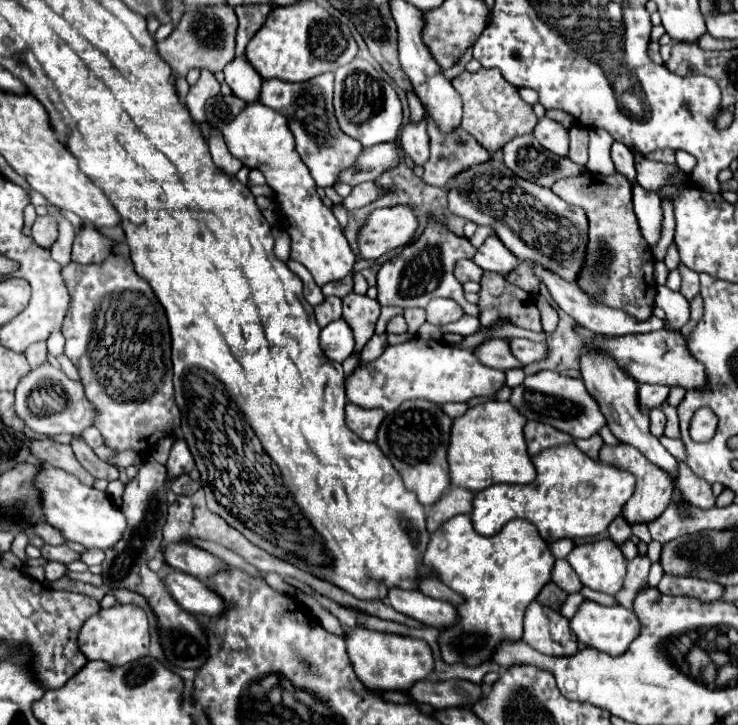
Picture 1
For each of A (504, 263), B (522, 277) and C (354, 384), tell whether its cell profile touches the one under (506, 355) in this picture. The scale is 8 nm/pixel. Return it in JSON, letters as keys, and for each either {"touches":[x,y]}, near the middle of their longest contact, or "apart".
{"A":"apart","B":"apart","C":{"touches":[486,364]}}

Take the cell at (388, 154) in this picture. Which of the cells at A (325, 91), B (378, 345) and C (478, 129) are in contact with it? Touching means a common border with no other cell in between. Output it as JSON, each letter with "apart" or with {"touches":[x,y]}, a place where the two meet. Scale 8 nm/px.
{"A":{"touches":[348,165]},"B":"apart","C":"apart"}

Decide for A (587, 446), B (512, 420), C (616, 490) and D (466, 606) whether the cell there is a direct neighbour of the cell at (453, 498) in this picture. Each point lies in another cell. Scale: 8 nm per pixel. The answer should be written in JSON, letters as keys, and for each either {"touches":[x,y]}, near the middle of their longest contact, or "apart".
{"A":"apart","B":{"touches":[463,488]},"C":{"touches":[472,504]},"D":{"touches":[449,519]}}

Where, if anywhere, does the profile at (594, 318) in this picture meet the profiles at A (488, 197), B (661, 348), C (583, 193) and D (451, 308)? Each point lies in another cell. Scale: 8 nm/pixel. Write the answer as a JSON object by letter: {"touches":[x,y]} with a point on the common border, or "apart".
{"A":{"touches":[553,272]},"B":{"touches":[630,335]},"C":{"touches":[611,306]},"D":"apart"}

